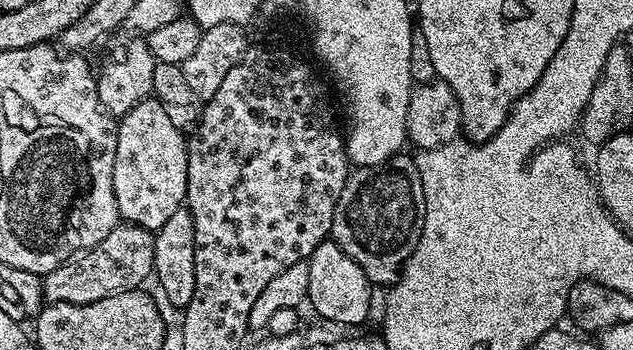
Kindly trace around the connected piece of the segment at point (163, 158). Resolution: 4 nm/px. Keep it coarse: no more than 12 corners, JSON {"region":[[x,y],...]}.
{"region":[[158,98],[118,119],[124,223],[156,231],[187,200],[187,138]]}

